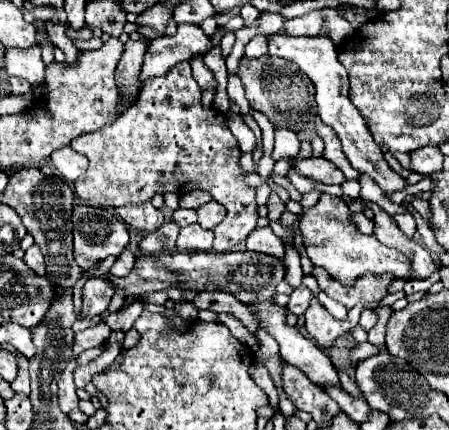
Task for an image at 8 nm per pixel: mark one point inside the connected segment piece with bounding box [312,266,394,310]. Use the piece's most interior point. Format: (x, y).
(369, 289)

